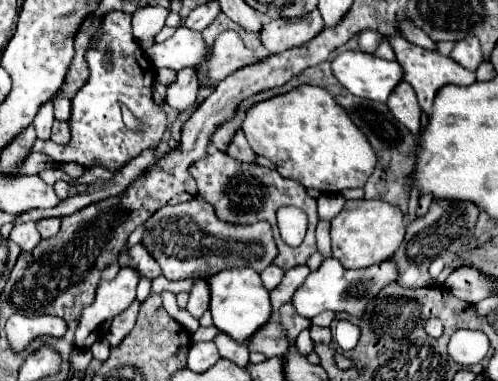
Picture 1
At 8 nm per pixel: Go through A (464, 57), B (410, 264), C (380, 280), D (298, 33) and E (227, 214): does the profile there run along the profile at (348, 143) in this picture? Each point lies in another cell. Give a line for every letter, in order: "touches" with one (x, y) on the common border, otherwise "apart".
A: apart
B: apart
C: apart
D: apart
E: touches (289, 178)

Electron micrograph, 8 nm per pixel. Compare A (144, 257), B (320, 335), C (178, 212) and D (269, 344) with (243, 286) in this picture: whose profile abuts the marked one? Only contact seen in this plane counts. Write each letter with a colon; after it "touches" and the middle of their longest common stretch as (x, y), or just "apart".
A: apart
B: apart
C: touches (235, 267)
D: touches (259, 329)

